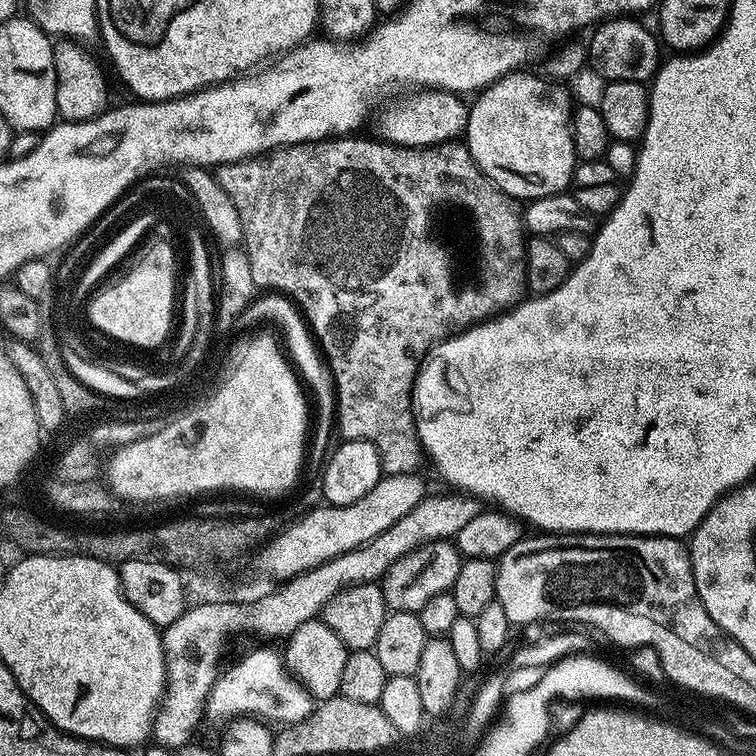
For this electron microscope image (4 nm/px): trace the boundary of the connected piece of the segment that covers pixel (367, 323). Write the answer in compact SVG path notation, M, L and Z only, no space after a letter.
M349 134L339 138L329 138L327 140L312 140L309 144L289 144L273 148L267 155L261 154L251 156L249 160L239 160L233 164L221 164L215 169L214 175L219 180L222 189L230 196L234 207L238 210L238 217L241 218L241 234L243 236L242 248L249 256L251 277L260 290L279 290L283 295L291 298L302 309L303 315L311 328L312 335L318 341L318 347L328 361L328 367L332 369L333 378L336 381L336 424L338 432L344 440L365 440L370 442L380 451L380 470L385 476L402 474L403 472L415 473L416 467L420 463L425 463L426 453L420 444L420 439L416 433L416 413L412 407L412 386L416 382L416 371L420 368L420 362L432 350L433 344L439 344L441 340L447 340L450 336L455 336L457 332L463 332L465 328L479 325L485 321L500 316L516 308L525 299L528 288L528 250L526 247L526 227L521 209L517 201L505 194L503 190L495 184L487 174L474 162L474 158L468 152L467 143L445 142L443 144L427 144L424 148L404 148L401 144L390 144L383 139L376 140L355 140L355 135Z

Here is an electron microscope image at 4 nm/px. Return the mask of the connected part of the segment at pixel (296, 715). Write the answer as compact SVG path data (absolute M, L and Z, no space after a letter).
M260 646L257 652L237 662L233 668L221 671L216 685L208 695L207 711L217 712L223 718L251 716L264 722L277 720L277 725L296 724L310 715L314 709L314 698L299 681L294 679L284 666L281 653L271 652L271 647Z

